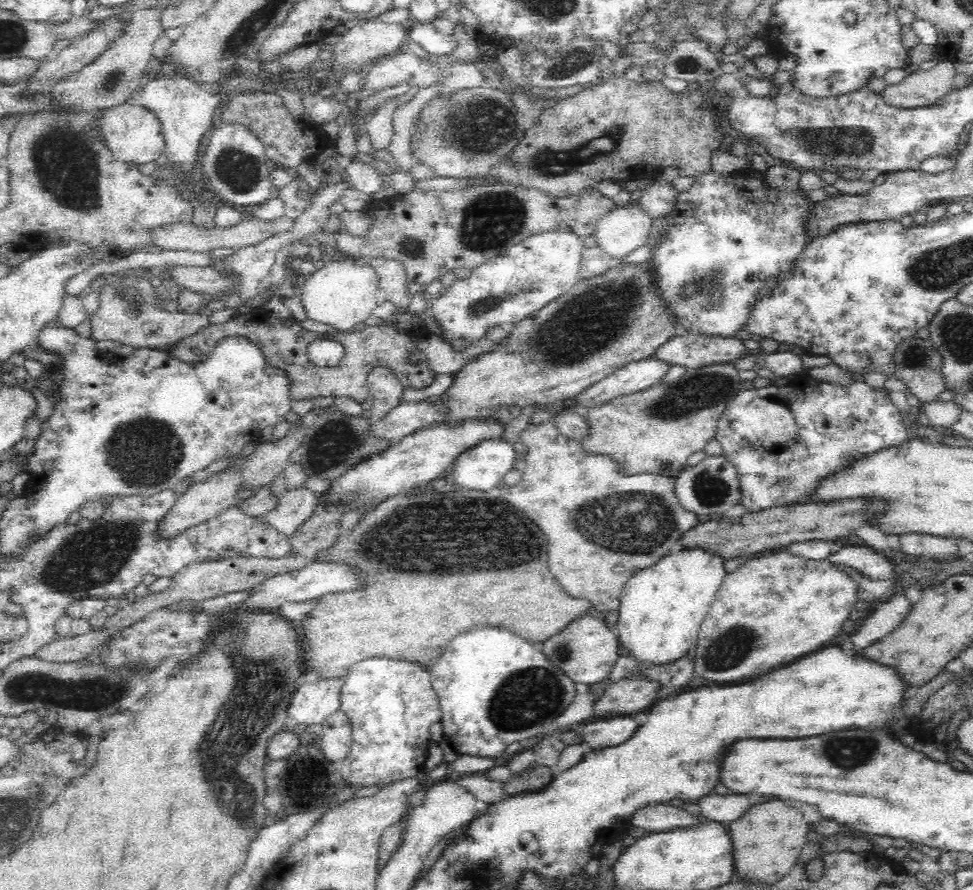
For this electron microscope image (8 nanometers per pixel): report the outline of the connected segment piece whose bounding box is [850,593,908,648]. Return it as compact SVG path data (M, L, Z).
M893 594L891 599L882 604L876 612L862 624L860 631L850 640L856 648L866 648L898 628L898 624L906 618L908 600L904 594Z

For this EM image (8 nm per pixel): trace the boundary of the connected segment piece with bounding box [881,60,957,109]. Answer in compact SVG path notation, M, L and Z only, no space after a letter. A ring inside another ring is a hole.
M943 60L928 72L917 70L899 85L886 87L881 95L897 108L934 108L952 90L956 74L953 63Z

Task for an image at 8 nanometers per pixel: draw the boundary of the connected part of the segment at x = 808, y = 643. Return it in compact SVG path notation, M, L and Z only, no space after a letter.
M785 547L754 554L753 558L725 576L710 612L704 618L694 656L697 680L746 682L748 678L752 680L758 678L758 674L770 672L770 668L788 666L796 658L824 648L830 640L842 634L842 626L860 598L858 589L858 576L828 559L814 560L795 556Z

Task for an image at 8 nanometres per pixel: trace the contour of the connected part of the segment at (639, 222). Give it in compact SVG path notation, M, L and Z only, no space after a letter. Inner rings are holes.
M637 202L617 206L598 219L594 232L597 236L597 246L606 251L615 261L620 261L625 255L647 244L653 221Z

